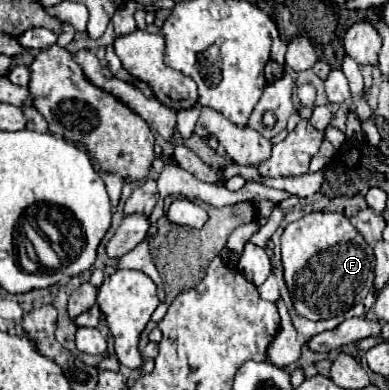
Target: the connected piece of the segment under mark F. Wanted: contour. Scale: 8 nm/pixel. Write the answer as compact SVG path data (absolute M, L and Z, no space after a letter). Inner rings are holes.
M311 213L289 223L281 235L281 263L297 315L311 321L347 313L373 289L373 249L339 213Z

